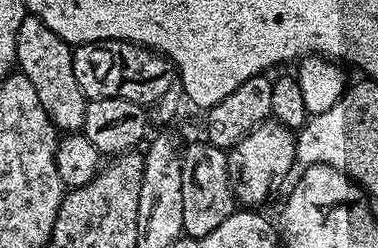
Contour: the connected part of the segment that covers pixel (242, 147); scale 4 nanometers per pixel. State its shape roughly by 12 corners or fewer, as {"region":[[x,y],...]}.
{"region":[[262,122],[230,147],[231,189],[259,208],[296,169],[296,135]]}

